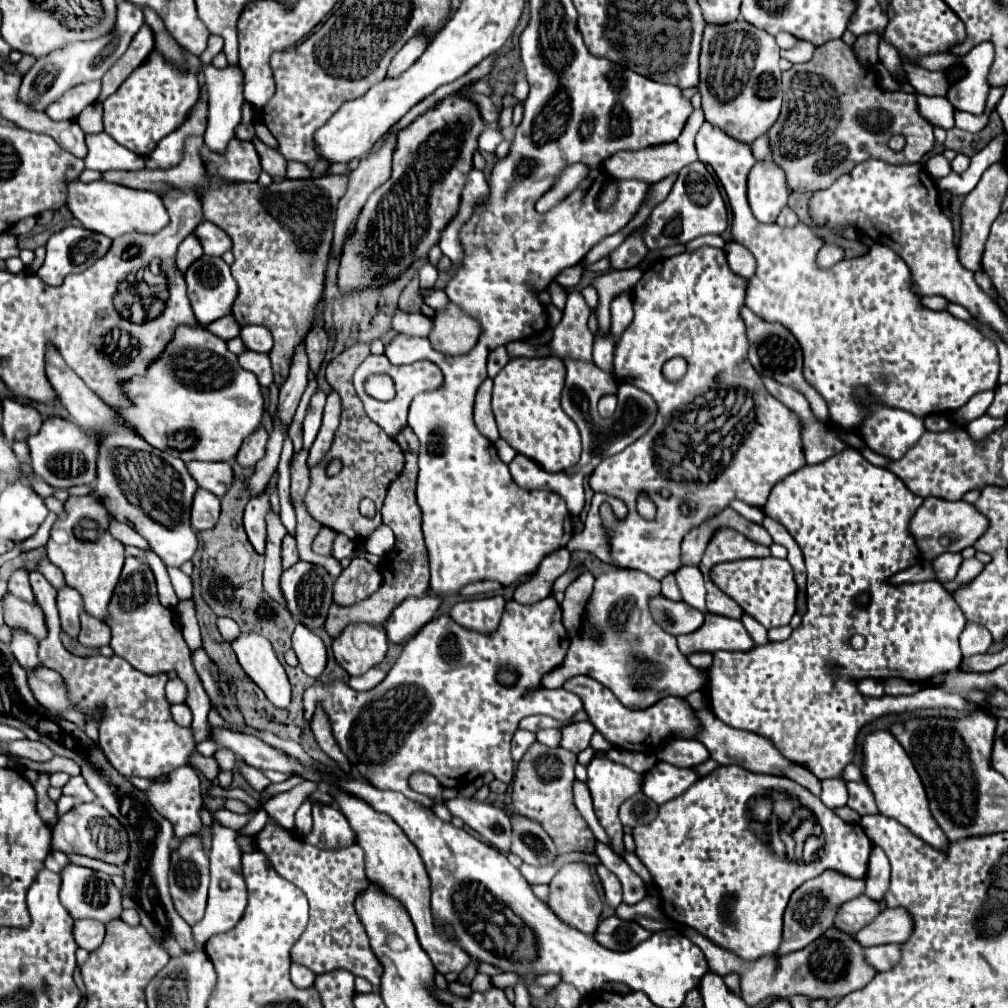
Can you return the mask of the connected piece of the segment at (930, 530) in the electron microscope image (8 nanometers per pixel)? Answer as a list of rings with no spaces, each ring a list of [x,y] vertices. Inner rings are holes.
[[[929,497],[923,501],[921,509],[913,515],[909,523],[909,533],[915,537],[923,559],[933,561],[941,553],[947,553],[947,551],[959,553],[961,549],[971,547],[977,541],[977,537],[981,537],[981,533],[985,531],[985,525],[989,525],[989,521],[985,521],[985,517],[981,517],[977,509],[973,509],[973,505],[965,501],[947,503],[947,501],[937,501]]]

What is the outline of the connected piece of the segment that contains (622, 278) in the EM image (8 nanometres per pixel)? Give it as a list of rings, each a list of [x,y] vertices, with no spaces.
[[[627,269],[627,271],[609,271],[595,279],[595,289],[599,291],[599,302],[595,310],[599,329],[605,333],[609,331],[609,305],[617,293],[633,289],[633,285],[641,279],[641,269]]]

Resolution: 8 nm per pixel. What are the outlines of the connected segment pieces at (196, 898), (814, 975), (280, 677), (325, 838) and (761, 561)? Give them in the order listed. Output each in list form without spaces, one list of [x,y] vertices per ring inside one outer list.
[[[199,837],[185,839],[173,853],[171,853],[171,867],[169,867],[169,893],[173,897],[173,905],[177,913],[193,925],[205,913],[207,903],[207,887],[209,887],[209,853],[201,845]]]
[[[685,927],[683,935],[703,949],[713,973],[717,975],[737,973],[739,975],[739,989],[741,989],[739,997],[747,1005],[763,1005],[767,999],[775,999],[775,997],[789,999],[793,995],[805,995],[809,999],[845,997],[851,991],[863,989],[875,977],[875,969],[869,969],[869,965],[865,965],[865,959],[863,959],[865,949],[857,945],[857,941],[851,935],[845,935],[835,927],[831,927],[823,937],[813,941],[813,945],[807,945],[805,949],[797,953],[789,953],[781,959],[761,957],[759,961],[743,961],[735,953],[707,941],[695,929]]]
[[[241,633],[231,645],[239,665],[267,699],[275,707],[287,707],[291,703],[291,685],[271,643],[257,633]]]
[[[313,805],[313,829],[305,837],[311,845],[321,845],[321,849],[331,849],[333,845],[353,845],[355,831],[341,811],[333,805]]]
[[[765,557],[721,563],[711,569],[710,577],[719,589],[741,605],[747,615],[767,615],[767,625],[789,625],[795,615],[797,585],[787,559]]]

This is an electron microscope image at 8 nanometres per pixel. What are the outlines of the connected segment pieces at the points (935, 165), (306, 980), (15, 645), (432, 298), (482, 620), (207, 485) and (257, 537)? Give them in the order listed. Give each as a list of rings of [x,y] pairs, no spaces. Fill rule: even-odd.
[[[933,155],[925,163],[925,167],[931,173],[931,177],[945,177],[945,175],[949,175],[949,161],[943,155]]]
[[[291,965],[291,981],[299,989],[309,989],[315,981],[315,975],[309,973],[303,965]]]
[[[11,629],[9,647],[11,647],[15,659],[23,665],[25,671],[27,669],[35,669],[39,665],[39,659],[37,659],[39,643],[31,633],[27,633],[23,629]]]
[[[433,289],[433,291],[427,291],[427,293],[423,291],[421,295],[423,295],[425,305],[429,305],[429,307],[435,309],[435,311],[437,311],[437,309],[445,309],[445,305],[449,303],[449,299],[447,299],[447,295],[445,295],[443,291],[435,291],[435,289]]]
[[[501,595],[487,597],[487,599],[469,599],[459,601],[451,607],[449,615],[455,623],[465,629],[473,629],[479,633],[491,633],[497,629],[501,621],[501,613],[505,607],[505,599]]]
[[[189,461],[185,465],[191,473],[191,477],[197,481],[201,489],[207,489],[221,497],[225,489],[229,489],[233,481],[233,469],[229,463],[201,463],[201,461]]]
[[[269,487],[261,497],[253,497],[243,513],[243,527],[257,553],[265,553],[265,509],[269,509]]]

